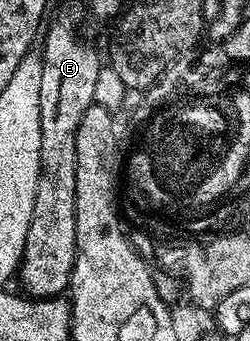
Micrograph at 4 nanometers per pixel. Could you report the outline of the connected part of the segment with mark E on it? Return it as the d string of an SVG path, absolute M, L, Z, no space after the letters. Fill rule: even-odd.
M54 21L45 30L46 42L40 45L40 179L36 187L36 207L22 252L20 278L25 292L34 299L65 294L78 254L76 231L76 133L84 111L95 104L98 76L104 61L78 34L70 21Z

